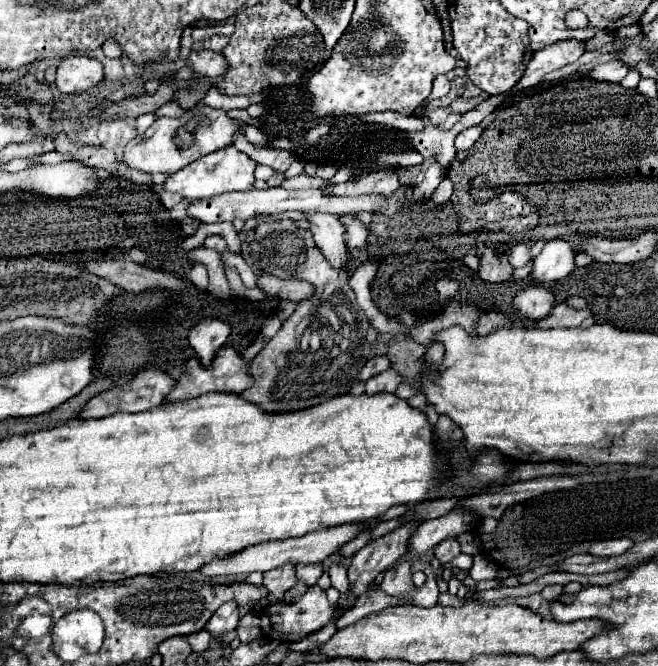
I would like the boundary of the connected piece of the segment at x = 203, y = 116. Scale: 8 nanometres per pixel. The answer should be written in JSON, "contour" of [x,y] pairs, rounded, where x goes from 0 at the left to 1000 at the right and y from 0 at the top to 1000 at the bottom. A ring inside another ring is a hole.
{"contour":[[[301,156],[295,165],[280,168],[280,174],[274,177],[252,177],[252,174],[240,177],[225,192],[225,201],[207,204],[201,213],[195,213],[191,228],[188,228],[188,243],[198,252],[213,255],[213,258],[258,261],[319,228],[328,228],[334,222],[356,216],[359,201],[368,201],[368,192],[359,180],[353,180],[343,171],[343,165]]]}

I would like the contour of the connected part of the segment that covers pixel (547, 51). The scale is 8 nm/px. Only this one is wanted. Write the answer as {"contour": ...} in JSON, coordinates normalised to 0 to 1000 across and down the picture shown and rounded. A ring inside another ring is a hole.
{"contour":[[[860,60],[860,66],[842,66],[842,72],[824,72],[824,75],[812,78],[790,123],[778,135],[763,141],[760,147],[772,147],[778,141],[787,141],[799,132],[815,129],[821,123],[821,117],[827,117],[833,108],[848,105],[848,102],[878,90],[884,81],[888,81],[888,66],[878,66],[878,60],[869,60],[869,63]]]}

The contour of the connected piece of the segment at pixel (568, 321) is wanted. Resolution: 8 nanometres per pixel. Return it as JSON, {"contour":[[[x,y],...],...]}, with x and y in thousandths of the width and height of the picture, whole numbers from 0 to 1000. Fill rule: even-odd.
{"contour":[[[845,456],[839,471],[821,483],[815,483],[815,489],[839,489],[839,492],[872,492],[872,489],[881,489],[884,480],[897,477],[897,465],[888,462],[888,465],[872,465],[872,462],[863,462],[860,456]]]}

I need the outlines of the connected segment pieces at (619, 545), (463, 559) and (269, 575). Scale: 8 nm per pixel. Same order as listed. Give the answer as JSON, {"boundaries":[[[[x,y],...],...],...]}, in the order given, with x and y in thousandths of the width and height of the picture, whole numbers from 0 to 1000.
{"boundaries":[[[[951,808],[915,811],[915,814],[903,814],[894,823],[894,832],[900,832],[900,835],[939,835],[939,832],[948,832],[957,820],[960,820],[960,811],[951,811]]],[[[696,832],[684,847],[678,847],[678,853],[699,853],[699,856],[714,856],[717,853],[717,835],[711,832]]],[[[432,847],[432,850],[422,850],[416,856],[407,856],[401,862],[401,880],[407,883],[410,889],[410,901],[413,904],[426,904],[432,889],[441,886],[447,877],[453,874],[450,868],[450,853],[444,847]]]]}

